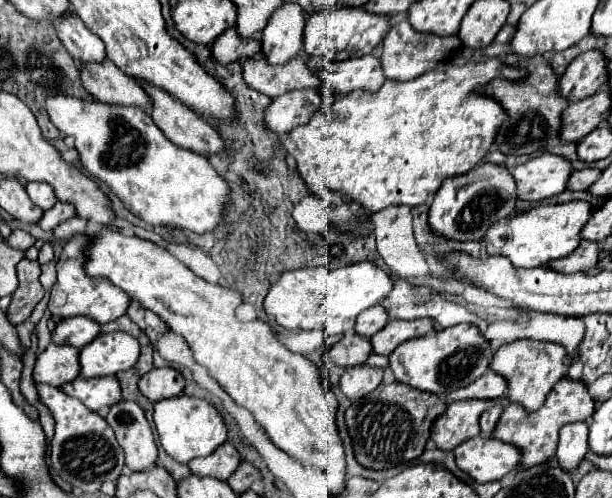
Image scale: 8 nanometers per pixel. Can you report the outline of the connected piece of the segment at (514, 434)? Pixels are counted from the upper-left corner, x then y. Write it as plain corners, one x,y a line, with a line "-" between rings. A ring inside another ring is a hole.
563,378
559,384
553,386
553,390
549,392
549,396
545,400
545,404
539,410
531,412
531,414
527,414
523,410
523,406
517,406
517,404
505,406
491,438
501,440
505,444
513,444
515,448
519,448
521,450
521,460
519,460
521,468
539,466
543,462
549,462
555,456
561,426
565,426
569,422
587,420
593,412
595,412
595,402
589,396
587,386
583,382
569,382
567,378

